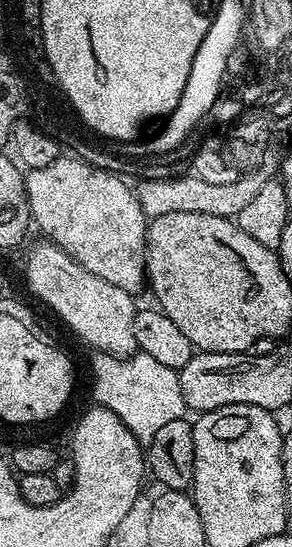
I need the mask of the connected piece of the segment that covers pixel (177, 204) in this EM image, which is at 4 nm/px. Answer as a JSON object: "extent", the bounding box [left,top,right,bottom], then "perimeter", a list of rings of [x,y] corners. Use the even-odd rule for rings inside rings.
{"extent":[136,163,275,219],"perimeter":[[[262,163],[245,172],[236,182],[226,183],[226,185],[206,183],[195,175],[188,175],[188,177],[174,175],[160,180],[145,179],[137,184],[136,194],[145,216],[150,219],[158,215],[172,214],[174,211],[189,211],[194,214],[218,215],[234,219],[241,213],[242,208],[258,195],[259,188],[264,182],[273,178],[275,174],[273,171],[272,166]]]}

